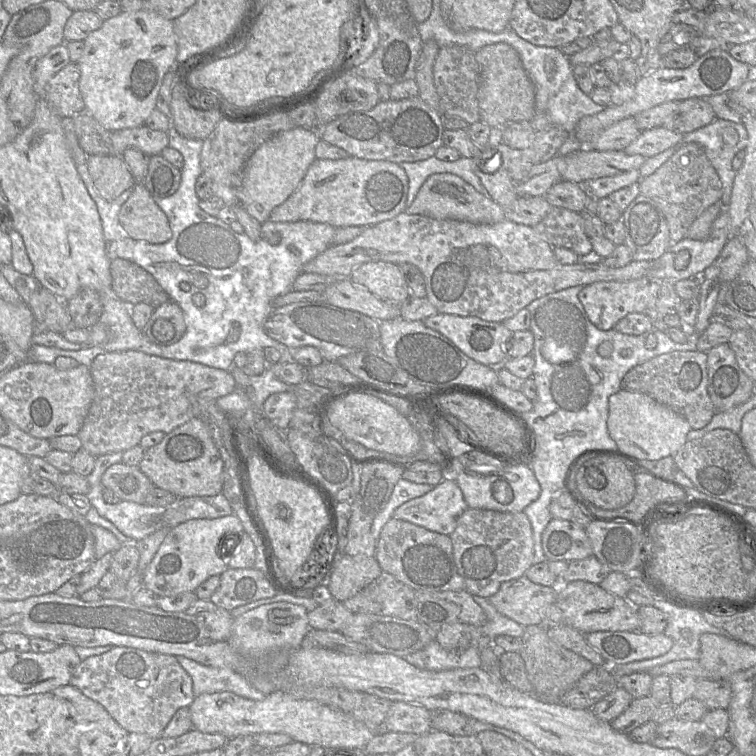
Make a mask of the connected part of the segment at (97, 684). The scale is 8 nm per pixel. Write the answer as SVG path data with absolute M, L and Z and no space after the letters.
M114 646L108 652L83 660L70 683L85 696L101 704L128 733L161 737L176 711L194 701L193 682L176 656Z

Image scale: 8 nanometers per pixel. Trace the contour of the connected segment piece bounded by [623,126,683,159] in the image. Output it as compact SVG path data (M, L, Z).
M663 126L644 130L623 150L626 154L639 154L646 159L653 157L677 144L683 134L671 131Z

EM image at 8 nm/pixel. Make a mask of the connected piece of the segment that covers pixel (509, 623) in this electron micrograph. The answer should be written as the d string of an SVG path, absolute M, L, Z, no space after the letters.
M474 595L473 598L487 616L486 623L481 627L481 631L487 635L490 640L495 639L499 635L517 638L523 637L525 626L499 613L490 603L489 598L476 595Z

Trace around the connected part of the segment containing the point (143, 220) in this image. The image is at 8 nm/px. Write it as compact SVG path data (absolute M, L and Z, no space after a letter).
M136 183L132 187L131 195L120 207L118 220L134 240L161 244L172 236L167 216L143 183Z

